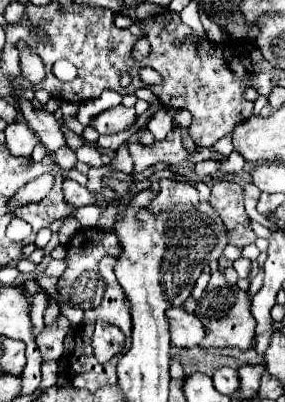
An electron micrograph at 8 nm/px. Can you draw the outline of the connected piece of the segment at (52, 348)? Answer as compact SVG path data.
M59 313L57 321L53 325L45 325L43 331L37 335L35 343L37 343L37 349L41 351L41 357L43 359L55 359L59 361L59 357L63 355L63 339L69 331L69 319Z

